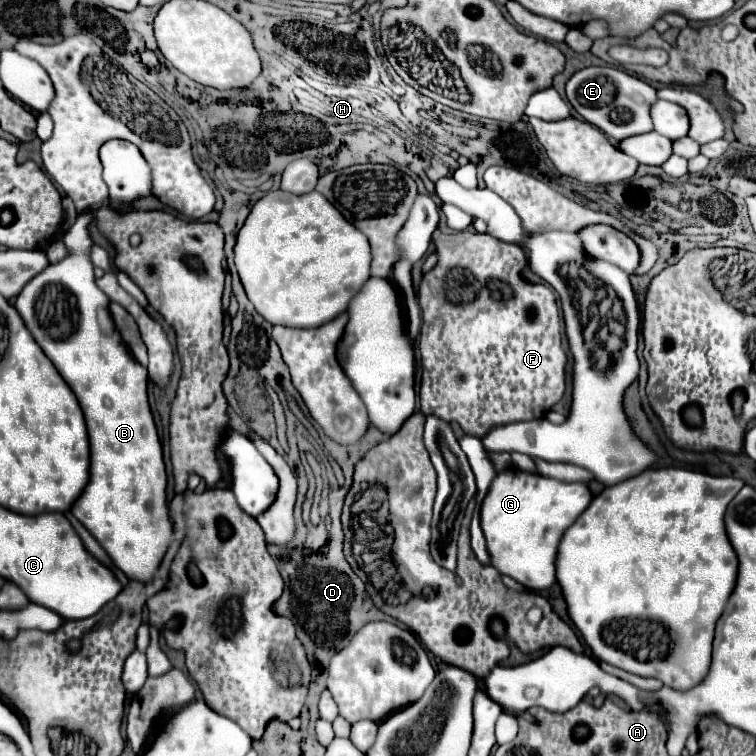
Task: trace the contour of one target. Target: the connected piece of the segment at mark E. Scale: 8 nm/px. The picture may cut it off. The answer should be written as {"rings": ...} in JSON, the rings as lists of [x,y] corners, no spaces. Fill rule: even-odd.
{"rings":[[[590,66],[590,68],[578,70],[566,84],[566,96],[568,96],[568,102],[574,106],[574,110],[584,120],[588,120],[590,124],[600,128],[606,136],[610,136],[618,142],[628,136],[646,134],[646,132],[654,130],[654,124],[650,118],[650,108],[658,100],[656,88],[652,88],[644,80],[640,80],[624,70],[618,70],[614,66]],[[618,110],[628,110],[630,120],[612,118],[612,112],[618,112]]]}

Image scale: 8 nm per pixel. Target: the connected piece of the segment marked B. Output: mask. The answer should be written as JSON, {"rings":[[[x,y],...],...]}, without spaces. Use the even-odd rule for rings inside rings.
{"rings":[[[92,212],[78,214],[74,226],[64,236],[64,244],[68,248],[68,256],[58,264],[50,264],[44,272],[40,272],[30,284],[22,288],[14,306],[22,316],[26,328],[40,344],[44,354],[52,360],[60,376],[68,382],[72,392],[76,394],[90,434],[90,482],[72,506],[72,514],[86,526],[86,530],[100,542],[106,554],[112,558],[116,568],[120,568],[130,580],[148,582],[154,572],[162,564],[162,558],[172,542],[172,520],[166,500],[166,466],[162,456],[162,444],[154,426],[154,418],[148,404],[148,372],[142,364],[134,362],[128,348],[122,342],[122,336],[114,328],[114,322],[108,312],[108,296],[94,282],[94,264],[90,260],[92,254],[92,238],[90,238],[90,222]]]}

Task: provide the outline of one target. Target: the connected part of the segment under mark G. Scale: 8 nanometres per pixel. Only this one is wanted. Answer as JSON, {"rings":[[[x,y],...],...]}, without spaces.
{"rings":[[[518,468],[500,472],[482,502],[482,530],[492,556],[492,566],[530,590],[544,590],[556,584],[558,544],[570,524],[588,508],[592,494],[582,482],[560,482]]]}

